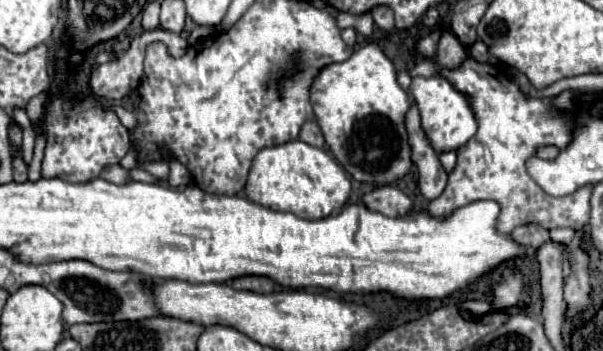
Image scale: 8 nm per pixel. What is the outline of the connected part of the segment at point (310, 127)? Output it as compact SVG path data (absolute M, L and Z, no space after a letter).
M311 120L311 122L305 122L305 124L301 126L299 138L301 138L303 142L307 142L307 144L315 146L315 148L325 148L325 140L323 140L323 134L321 134L321 130L319 130L317 122L313 122L313 120Z

